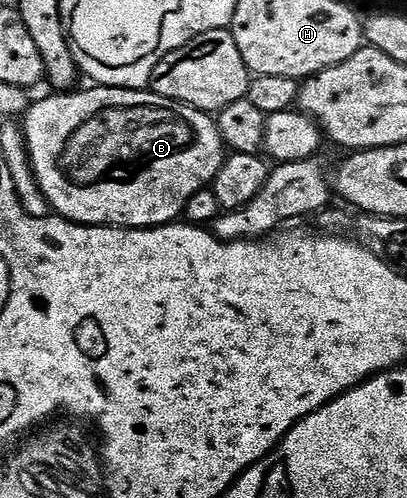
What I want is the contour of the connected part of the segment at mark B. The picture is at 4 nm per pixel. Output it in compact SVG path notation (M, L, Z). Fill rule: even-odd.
M107 87L88 88L92 89L60 91L52 95L56 97L44 97L41 101L33 100L29 104L28 112L22 117L28 161L32 166L33 175L48 201L51 212L65 217L68 221L73 221L76 225L114 225L117 229L152 229L156 225L173 224L183 214L190 195L209 188L215 181L220 168L224 166L226 146L215 120L200 109L184 105L181 101L171 101L151 91Z

